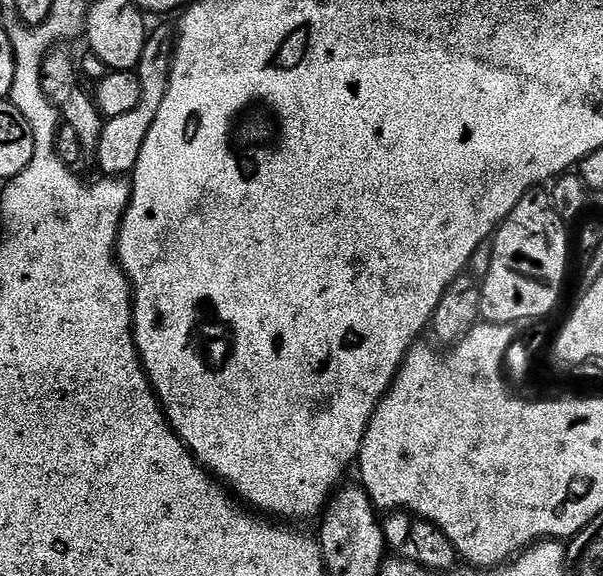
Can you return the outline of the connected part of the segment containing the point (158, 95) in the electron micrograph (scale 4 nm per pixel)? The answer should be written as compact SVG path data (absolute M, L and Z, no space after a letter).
M159 28L148 35L145 50L141 50L141 58L137 75L139 77L139 101L129 114L112 116L101 130L100 144L97 146L94 159L104 177L123 178L134 172L137 158L141 154L141 146L145 146L145 134L149 134L149 126L153 126L153 118L157 118L157 110L161 110L161 102L165 102L165 90L169 90L171 62L175 55L173 32L167 28Z

